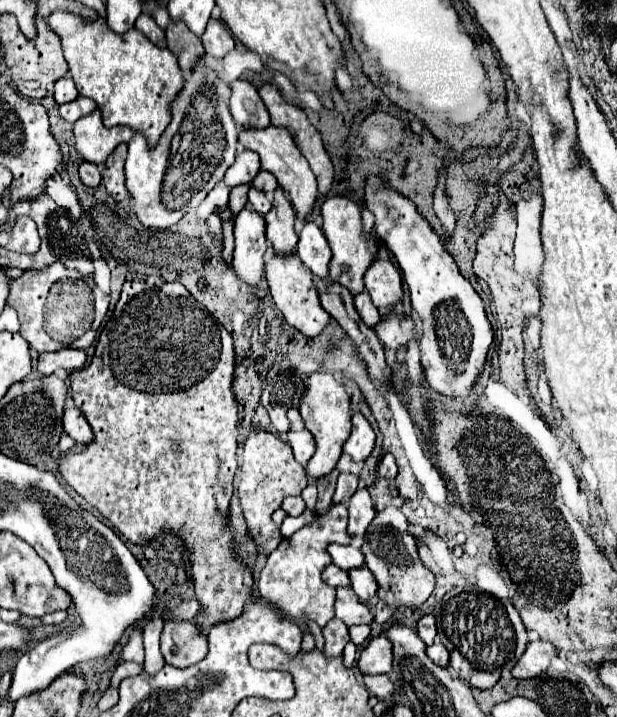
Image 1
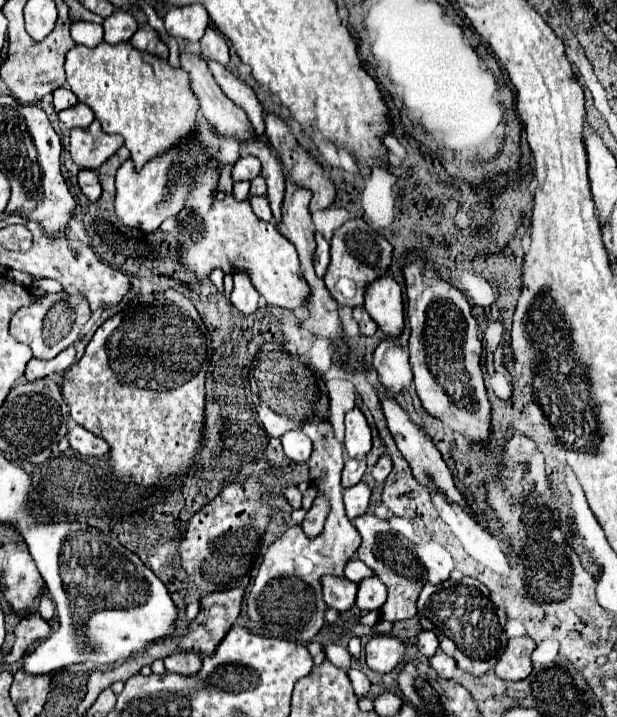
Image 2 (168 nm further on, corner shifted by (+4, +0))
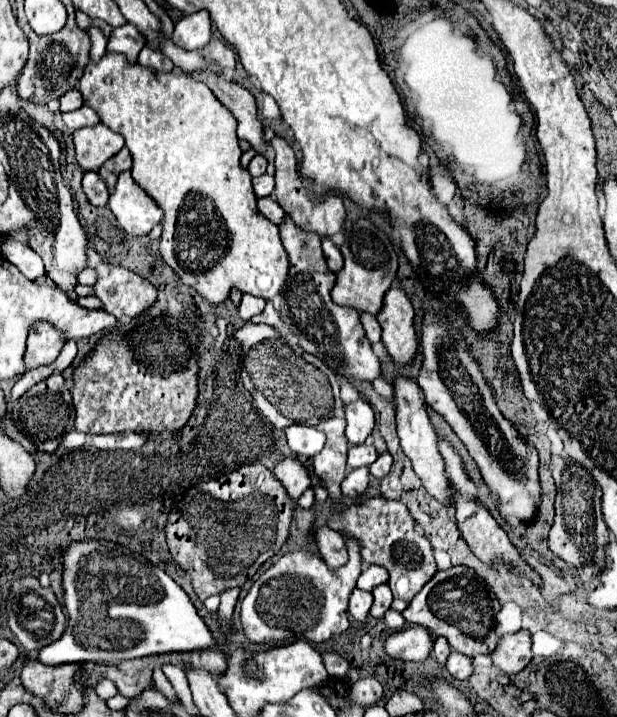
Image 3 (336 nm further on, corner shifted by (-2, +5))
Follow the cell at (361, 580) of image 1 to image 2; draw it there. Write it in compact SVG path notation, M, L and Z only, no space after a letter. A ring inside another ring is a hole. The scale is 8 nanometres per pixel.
M369 577L369 579L363 579L359 583L357 607L361 611L379 609L385 603L385 599L387 599L387 589L385 589L385 585L377 577Z

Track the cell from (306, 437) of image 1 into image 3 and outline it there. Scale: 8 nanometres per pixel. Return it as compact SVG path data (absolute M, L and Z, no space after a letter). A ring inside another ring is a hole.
M293 424L285 428L285 436L287 436L291 452L297 456L313 458L325 446L325 434L313 426Z

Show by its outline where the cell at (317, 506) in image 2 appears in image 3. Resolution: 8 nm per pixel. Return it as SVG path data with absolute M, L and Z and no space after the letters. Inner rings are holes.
M321 526L315 530L315 536L317 536L317 548L323 556L323 560L327 560L327 566L331 568L339 568L343 564L347 564L347 546L345 546L345 540L339 532L327 528L327 526Z

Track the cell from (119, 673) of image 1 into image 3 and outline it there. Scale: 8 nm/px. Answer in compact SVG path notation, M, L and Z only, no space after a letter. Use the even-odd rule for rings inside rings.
M99 680L97 684L95 684L95 692L97 692L97 696L99 698L103 698L103 700L107 700L107 698L111 698L111 696L115 696L117 694L117 688L115 688L115 684L111 682L111 680Z

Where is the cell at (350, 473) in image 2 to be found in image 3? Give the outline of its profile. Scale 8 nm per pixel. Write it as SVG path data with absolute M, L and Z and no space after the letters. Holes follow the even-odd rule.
M359 444L359 446L351 446L351 448L349 448L349 458L347 458L347 466L349 466L349 468L371 466L375 460L377 460L375 446Z

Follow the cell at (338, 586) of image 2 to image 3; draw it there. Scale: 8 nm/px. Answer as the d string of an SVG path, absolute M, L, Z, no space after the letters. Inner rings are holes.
M355 588L351 592L351 598L349 598L349 614L357 620L357 622L367 622L369 618L369 608L373 604L373 596L371 592L363 592L359 588Z

